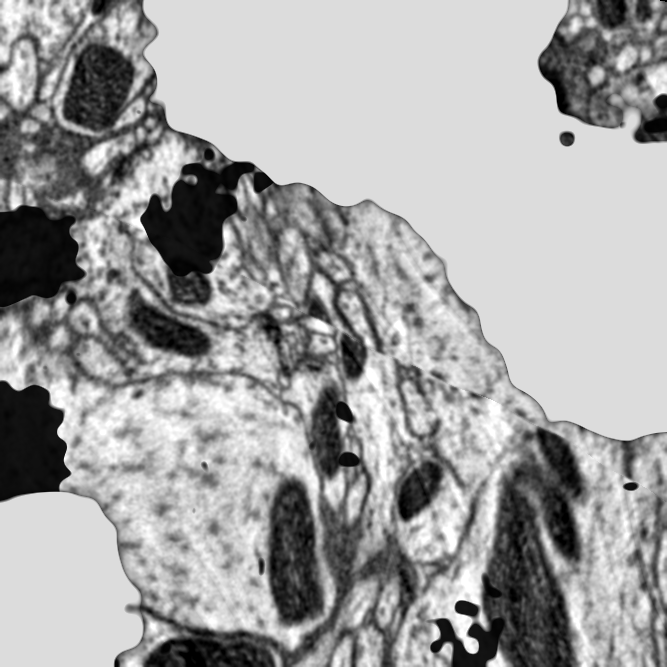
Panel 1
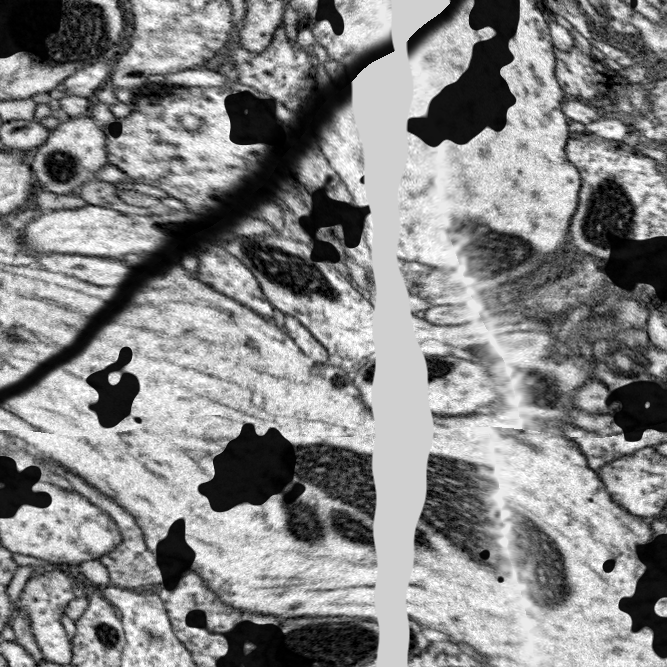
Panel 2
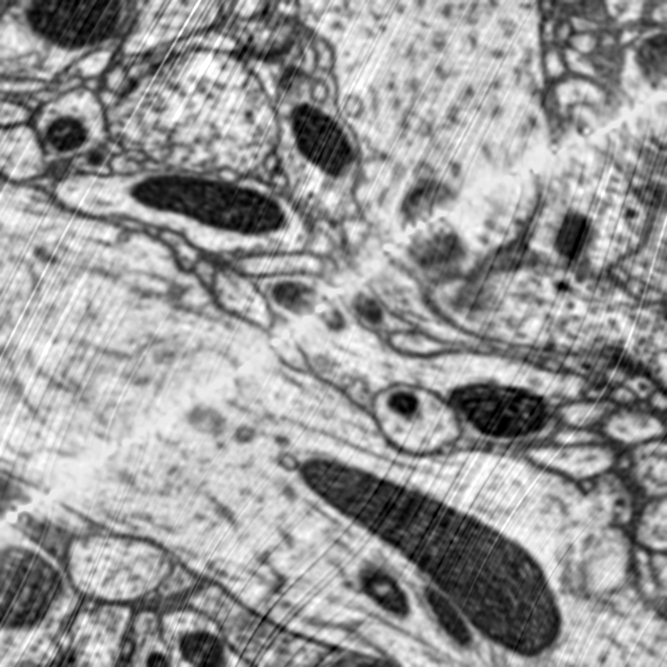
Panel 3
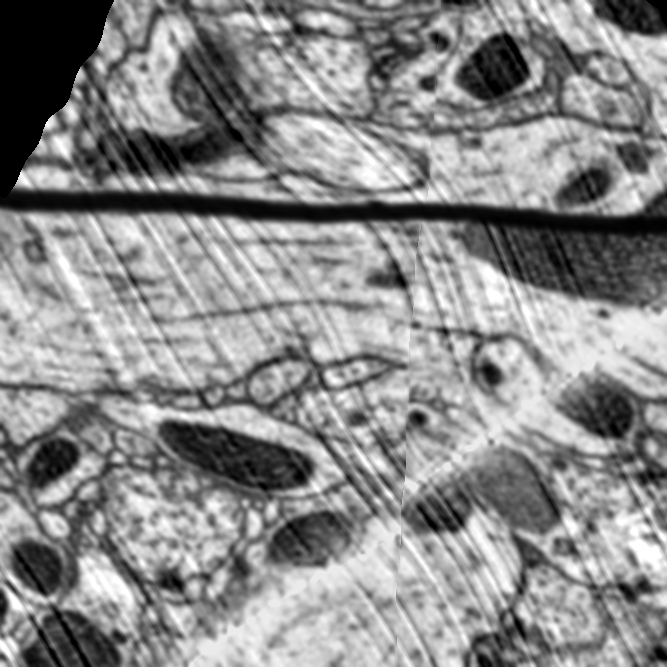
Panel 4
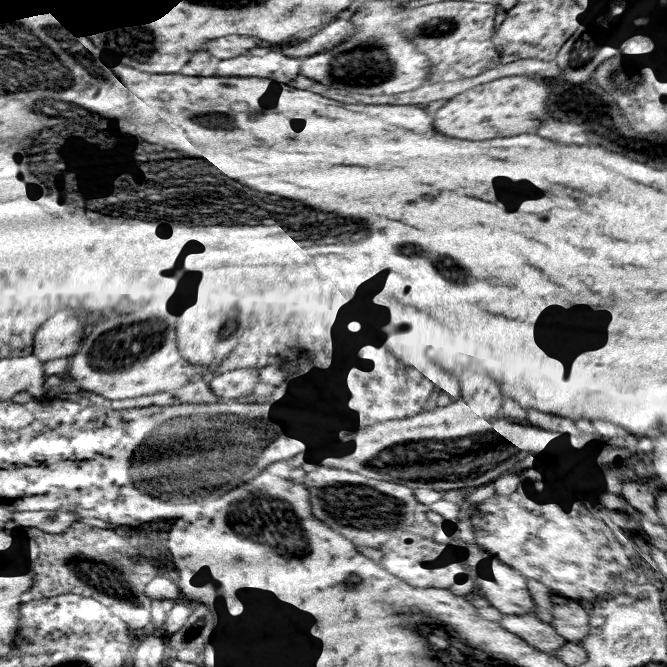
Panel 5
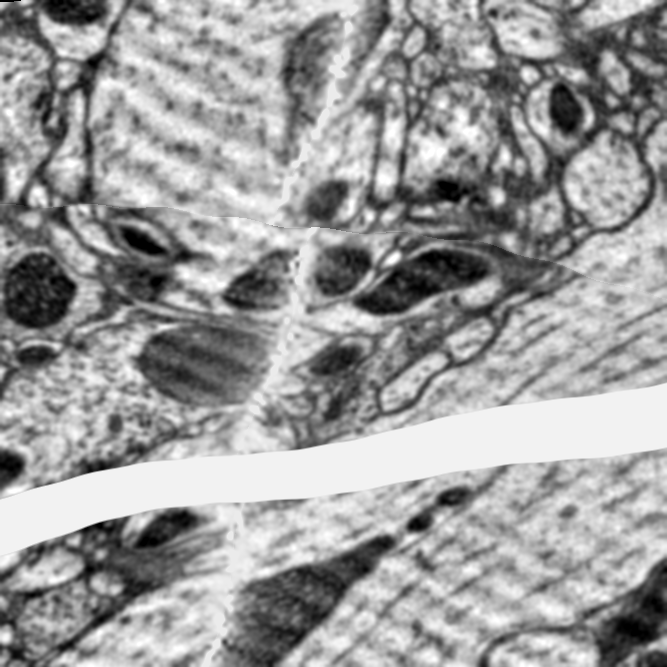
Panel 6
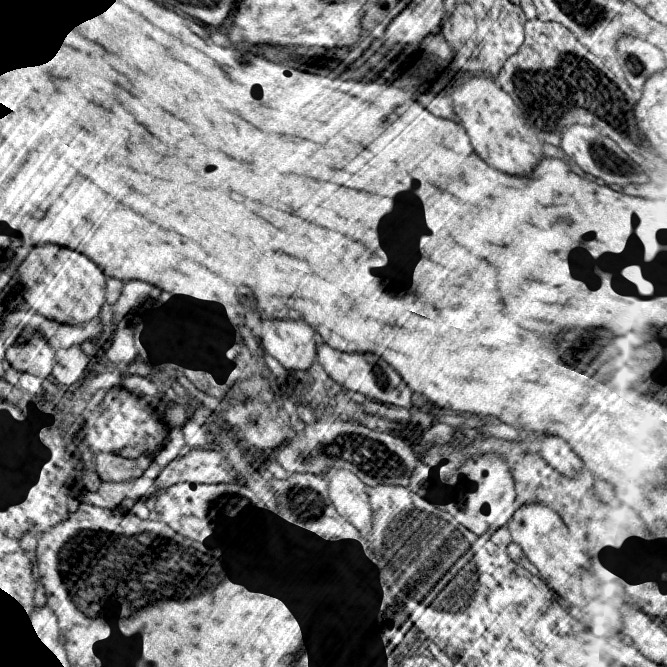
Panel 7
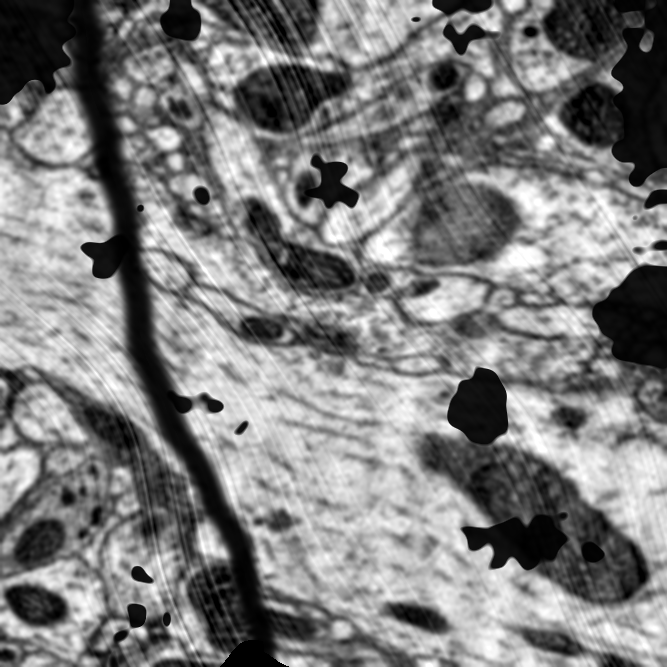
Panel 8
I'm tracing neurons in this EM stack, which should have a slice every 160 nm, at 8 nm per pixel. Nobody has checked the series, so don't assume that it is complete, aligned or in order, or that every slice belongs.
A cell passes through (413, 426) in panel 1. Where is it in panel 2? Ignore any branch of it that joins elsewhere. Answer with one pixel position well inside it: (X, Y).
(307, 343)

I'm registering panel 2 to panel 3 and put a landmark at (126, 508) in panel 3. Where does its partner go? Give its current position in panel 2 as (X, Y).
(85, 460)

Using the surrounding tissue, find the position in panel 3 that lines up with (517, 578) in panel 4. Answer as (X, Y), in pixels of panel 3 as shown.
(519, 195)

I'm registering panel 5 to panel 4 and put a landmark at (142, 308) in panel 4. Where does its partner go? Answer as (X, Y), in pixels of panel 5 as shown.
(621, 340)

